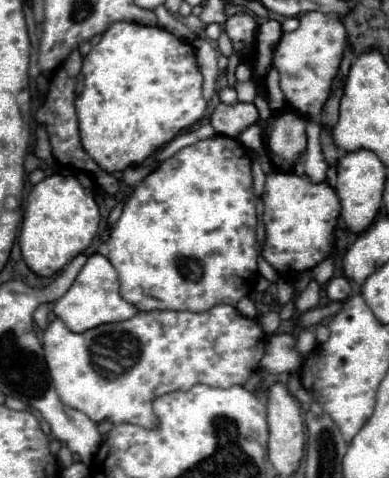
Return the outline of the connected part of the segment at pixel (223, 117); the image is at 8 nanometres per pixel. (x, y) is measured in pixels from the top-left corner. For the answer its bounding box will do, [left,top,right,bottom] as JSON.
[211,101,259,139]

